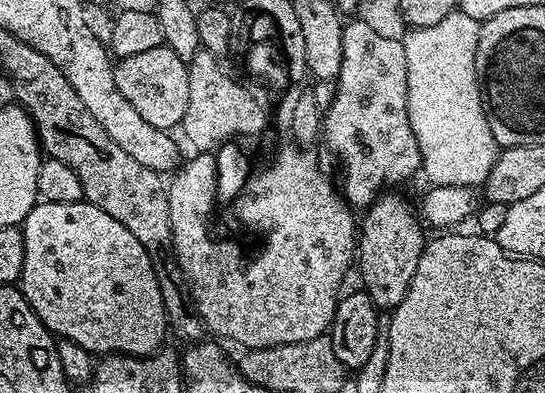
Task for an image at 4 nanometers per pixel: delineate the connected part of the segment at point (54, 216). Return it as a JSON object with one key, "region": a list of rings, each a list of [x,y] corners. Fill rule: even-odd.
{"region":[[[82,200],[77,203],[39,201],[21,228],[25,239],[23,297],[51,334],[79,344],[92,355],[147,357],[164,344],[163,336],[168,336],[169,326],[159,275],[152,254],[137,243],[129,227],[117,223],[113,215],[105,215],[101,207]]]}

